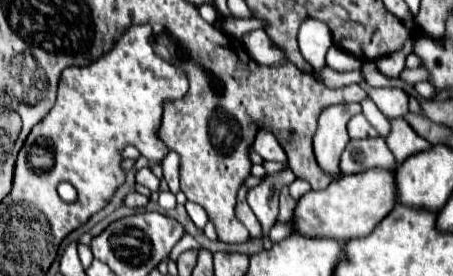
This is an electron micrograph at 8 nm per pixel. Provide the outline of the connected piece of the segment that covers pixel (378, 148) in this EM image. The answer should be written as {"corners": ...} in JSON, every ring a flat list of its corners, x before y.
{"corners":[[383,138,349,140,341,154,341,172,355,174,369,168,391,168,395,158]]}

